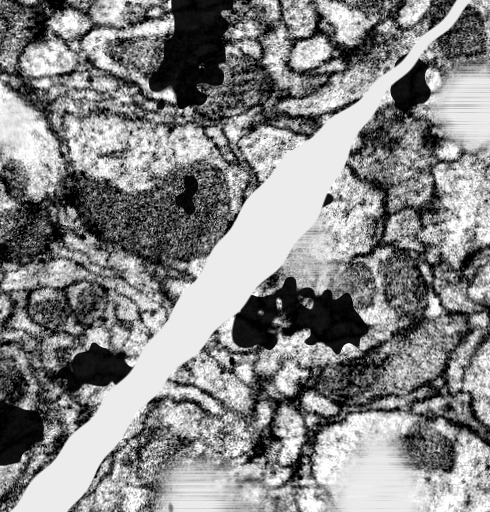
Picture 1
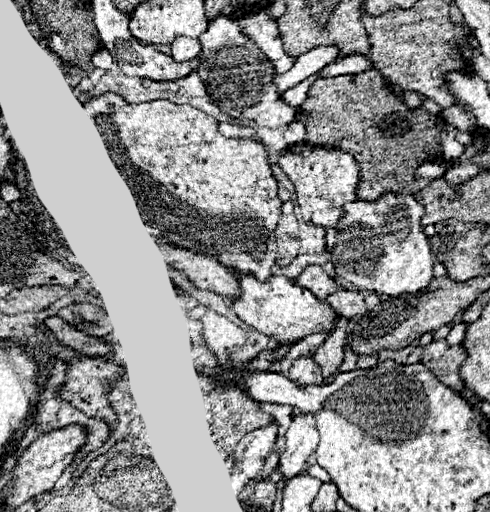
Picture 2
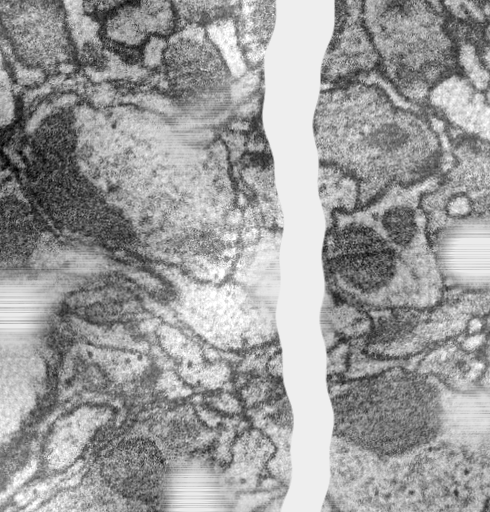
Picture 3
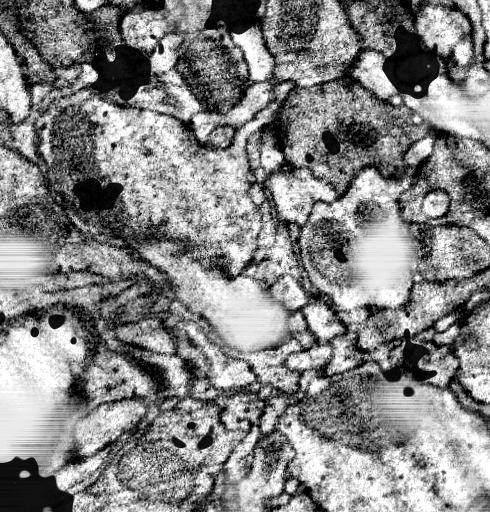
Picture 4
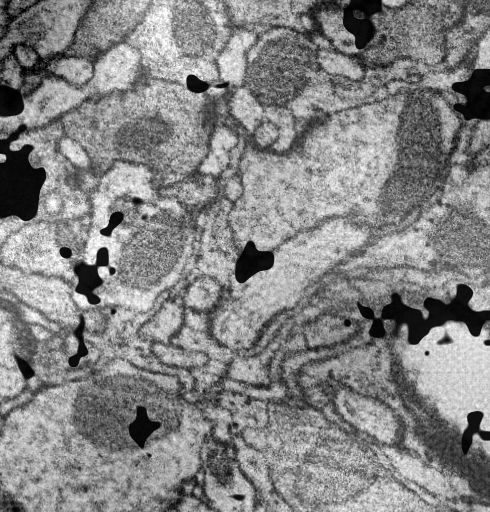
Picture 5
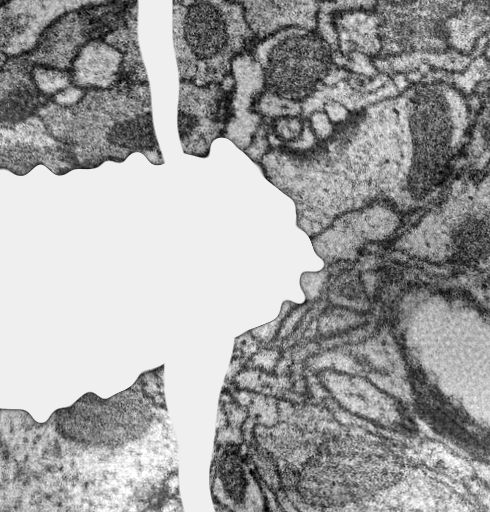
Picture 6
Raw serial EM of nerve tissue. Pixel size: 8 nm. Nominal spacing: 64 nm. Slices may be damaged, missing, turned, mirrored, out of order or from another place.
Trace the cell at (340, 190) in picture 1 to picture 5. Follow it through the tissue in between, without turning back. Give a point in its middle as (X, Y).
(196, 191)

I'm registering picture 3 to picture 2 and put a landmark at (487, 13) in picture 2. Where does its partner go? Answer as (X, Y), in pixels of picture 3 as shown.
(483, 26)

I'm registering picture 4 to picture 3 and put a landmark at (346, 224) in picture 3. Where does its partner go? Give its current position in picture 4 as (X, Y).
(324, 223)

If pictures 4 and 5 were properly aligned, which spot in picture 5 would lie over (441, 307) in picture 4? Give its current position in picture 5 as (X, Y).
(48, 307)

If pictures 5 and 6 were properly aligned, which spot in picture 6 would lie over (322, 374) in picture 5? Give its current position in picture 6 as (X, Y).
(340, 372)

